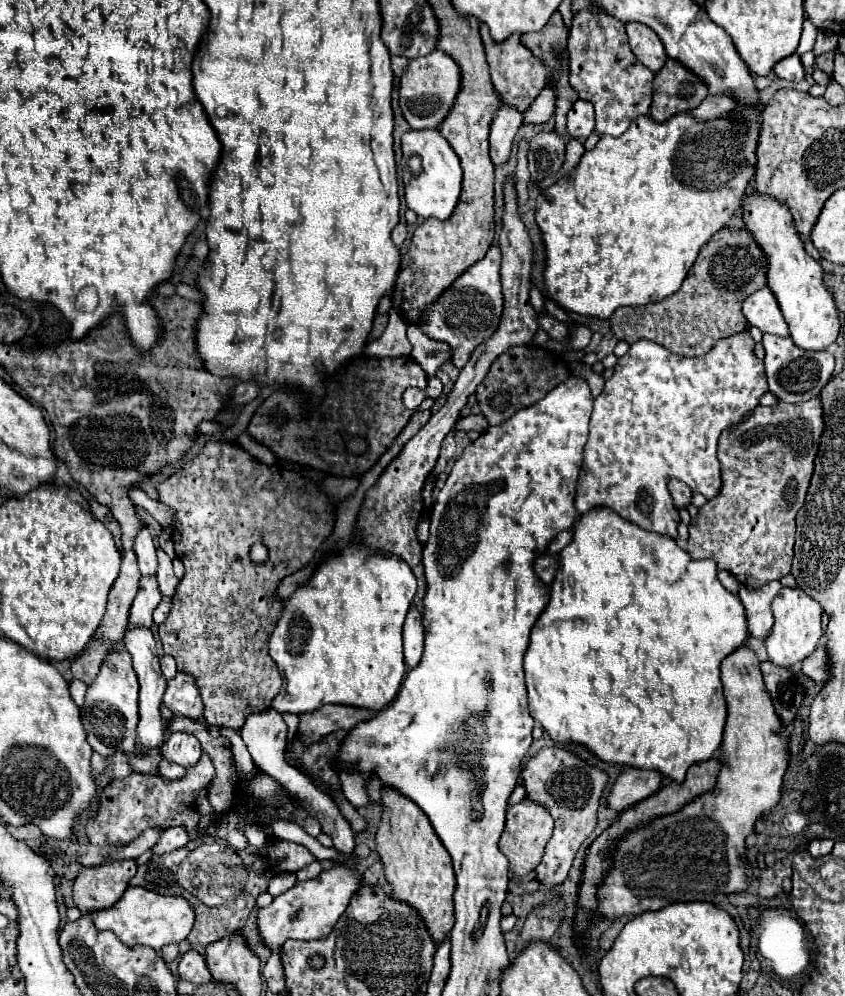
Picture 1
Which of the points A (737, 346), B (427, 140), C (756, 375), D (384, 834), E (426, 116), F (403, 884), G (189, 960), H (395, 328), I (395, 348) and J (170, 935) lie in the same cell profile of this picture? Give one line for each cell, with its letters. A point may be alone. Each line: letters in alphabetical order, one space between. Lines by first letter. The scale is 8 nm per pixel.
A C
B
D F
E
G
H I
J

